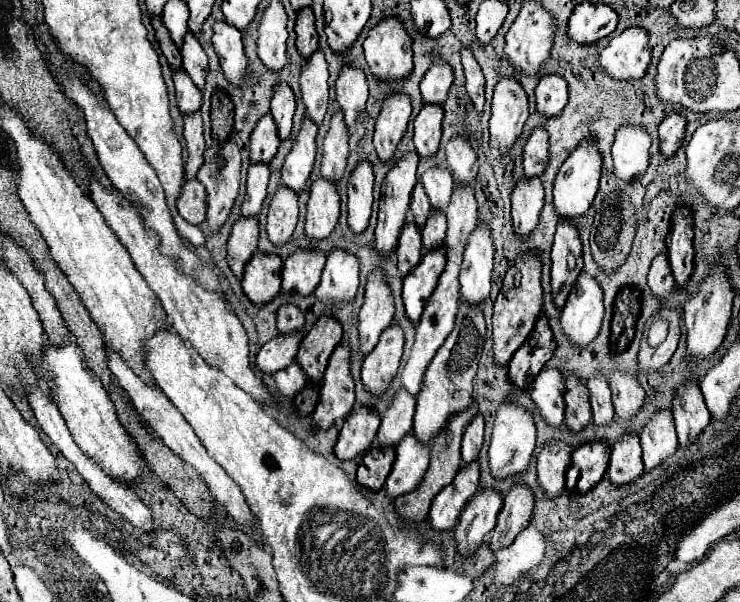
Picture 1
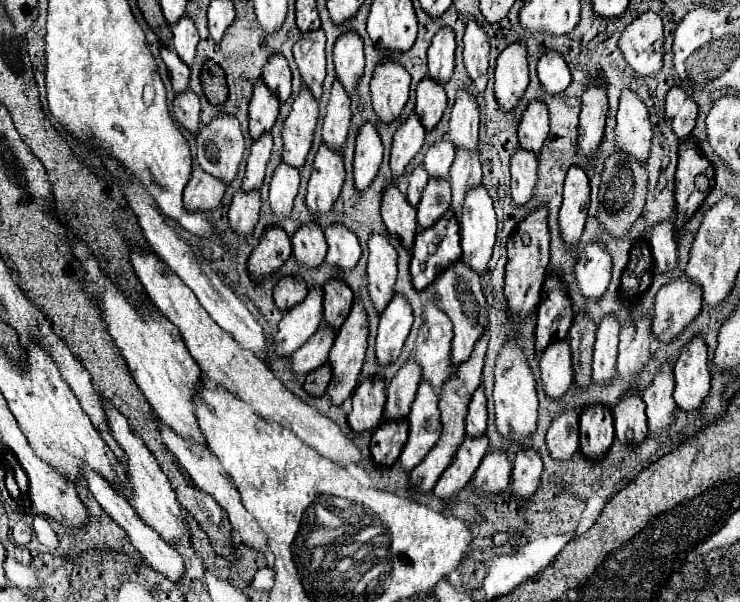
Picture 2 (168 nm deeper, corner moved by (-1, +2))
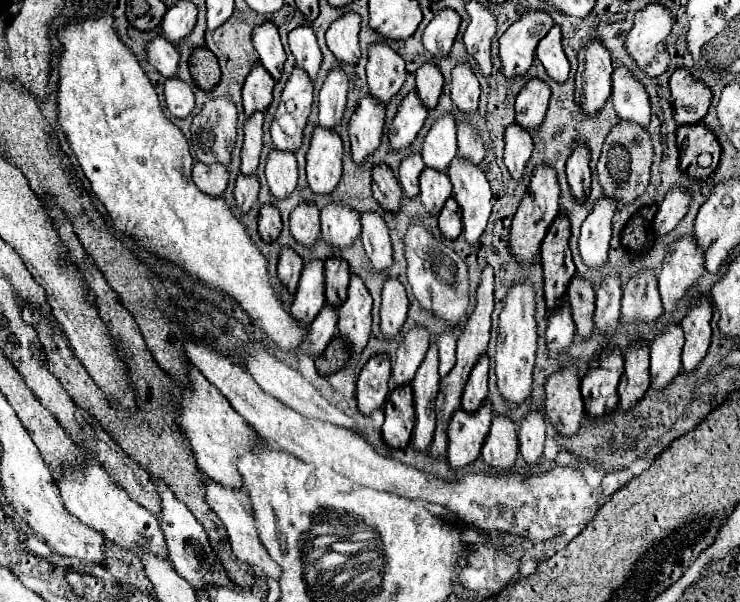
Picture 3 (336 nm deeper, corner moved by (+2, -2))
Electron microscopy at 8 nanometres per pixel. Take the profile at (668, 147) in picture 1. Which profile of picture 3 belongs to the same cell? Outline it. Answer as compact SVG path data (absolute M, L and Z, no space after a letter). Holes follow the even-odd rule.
M679 68L673 72L669 80L669 88L675 108L675 122L679 126L697 124L705 118L713 98L709 86L695 80L687 68Z

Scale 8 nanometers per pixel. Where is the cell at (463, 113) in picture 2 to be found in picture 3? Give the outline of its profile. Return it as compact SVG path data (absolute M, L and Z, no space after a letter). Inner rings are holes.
M459 62L453 68L453 82L451 82L451 100L461 112L475 112L479 102L479 80L473 74L471 66Z

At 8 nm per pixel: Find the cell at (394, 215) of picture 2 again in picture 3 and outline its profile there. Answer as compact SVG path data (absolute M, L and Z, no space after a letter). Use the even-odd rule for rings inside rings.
M377 164L371 172L371 188L373 188L373 198L389 212L397 212L399 202L401 202L401 188L387 164Z

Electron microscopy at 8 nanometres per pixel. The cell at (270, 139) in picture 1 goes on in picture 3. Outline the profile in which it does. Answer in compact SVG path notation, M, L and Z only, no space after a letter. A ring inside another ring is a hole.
M259 60L251 66L251 72L245 78L243 84L243 108L245 114L251 116L257 110L267 110L267 106L271 104L273 98L273 84L275 80L271 78L271 74L267 74L267 70L263 68L263 64L259 64Z

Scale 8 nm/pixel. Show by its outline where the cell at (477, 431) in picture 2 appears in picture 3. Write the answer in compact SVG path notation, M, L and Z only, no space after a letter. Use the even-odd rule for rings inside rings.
M483 354L475 362L475 368L471 370L471 376L467 378L467 384L463 388L461 408L465 412L475 412L487 398L487 372L489 372L489 356Z

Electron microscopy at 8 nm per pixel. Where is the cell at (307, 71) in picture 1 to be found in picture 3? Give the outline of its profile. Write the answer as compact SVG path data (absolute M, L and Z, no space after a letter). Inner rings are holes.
M303 24L289 32L289 46L297 60L297 66L303 68L311 80L315 80L319 66L321 66L321 50L317 44L317 38L313 34L313 28Z

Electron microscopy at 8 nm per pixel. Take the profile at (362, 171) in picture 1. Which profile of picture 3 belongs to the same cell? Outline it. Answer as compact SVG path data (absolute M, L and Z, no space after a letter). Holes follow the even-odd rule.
M363 96L349 122L349 138L353 160L361 164L381 142L385 124L385 106L379 104L373 96Z

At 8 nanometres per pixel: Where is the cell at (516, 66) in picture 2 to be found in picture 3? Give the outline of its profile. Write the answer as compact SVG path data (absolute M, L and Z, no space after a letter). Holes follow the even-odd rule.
M525 10L517 22L513 22L507 32L499 38L499 54L503 64L503 74L507 78L525 74L535 58L535 48L541 38L555 26L553 18L541 10Z

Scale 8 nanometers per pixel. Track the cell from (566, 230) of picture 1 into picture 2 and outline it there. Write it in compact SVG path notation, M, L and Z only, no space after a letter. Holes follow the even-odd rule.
M572 166L566 174L564 182L564 200L558 212L558 224L562 232L562 240L568 248L574 248L580 242L586 224L586 212L590 202L590 186L588 176L582 168Z

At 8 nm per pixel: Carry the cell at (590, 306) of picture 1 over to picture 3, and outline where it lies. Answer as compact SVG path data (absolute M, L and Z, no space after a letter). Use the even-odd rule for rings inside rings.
M601 196L595 204L591 214L585 218L579 236L579 250L581 258L587 266L599 268L607 262L609 240L611 240L611 222L617 214L619 206L609 196Z

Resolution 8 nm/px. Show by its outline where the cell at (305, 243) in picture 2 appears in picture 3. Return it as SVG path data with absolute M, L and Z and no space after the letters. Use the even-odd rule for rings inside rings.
M311 202L299 204L291 212L291 234L305 246L311 246L319 234L319 208Z

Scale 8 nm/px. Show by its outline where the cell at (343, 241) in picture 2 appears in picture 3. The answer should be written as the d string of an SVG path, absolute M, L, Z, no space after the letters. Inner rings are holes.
M327 204L321 210L321 234L323 238L339 248L353 244L361 232L361 216L347 208L347 204Z

